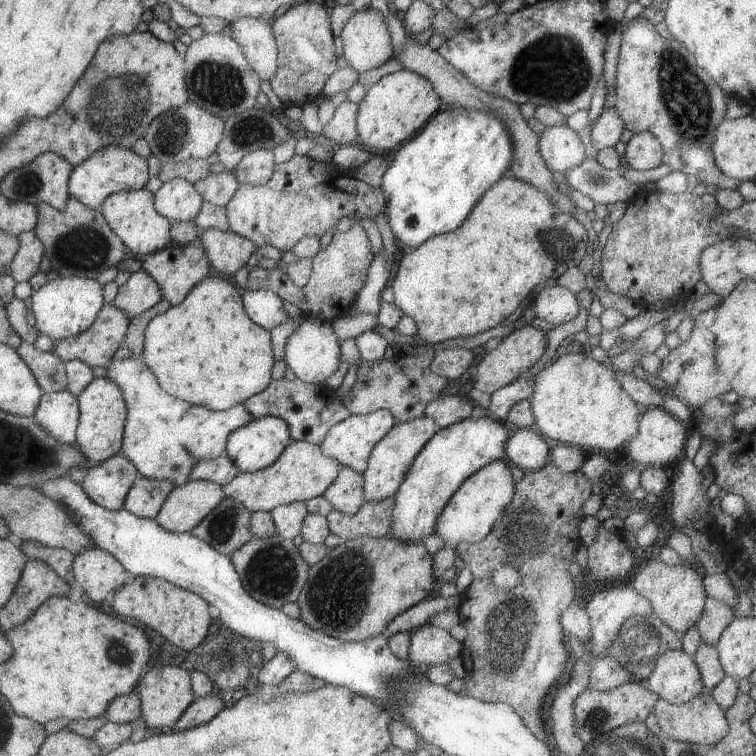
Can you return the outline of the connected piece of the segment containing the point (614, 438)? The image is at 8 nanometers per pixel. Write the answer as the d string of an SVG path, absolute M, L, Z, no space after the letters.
M589 354L560 355L533 377L534 391L529 401L535 430L541 437L606 455L637 434L642 408L621 388L615 373Z

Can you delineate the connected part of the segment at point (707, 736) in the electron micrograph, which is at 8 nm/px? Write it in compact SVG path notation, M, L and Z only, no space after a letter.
M708 691L693 697L683 704L669 704L663 699L654 702L651 713L656 718L656 723L661 730L662 737L669 737L680 743L697 743L698 745L710 745L718 743L728 731L728 724L722 708L715 704Z

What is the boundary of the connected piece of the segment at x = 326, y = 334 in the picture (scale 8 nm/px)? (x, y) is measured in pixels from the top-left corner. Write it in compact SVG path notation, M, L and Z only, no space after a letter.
M305 317L287 337L284 344L283 361L289 366L295 378L303 383L320 385L330 374L336 371L340 361L339 341L333 333L331 322L321 322Z

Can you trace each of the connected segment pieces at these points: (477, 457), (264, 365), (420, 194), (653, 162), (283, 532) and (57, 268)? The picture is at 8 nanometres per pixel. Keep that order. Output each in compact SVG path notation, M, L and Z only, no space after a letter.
M490 415L480 418L465 417L446 427L438 428L413 459L405 478L395 493L392 523L388 536L402 541L420 541L423 536L433 533L438 514L459 485L470 474L483 468L486 464L504 459L504 448L511 432L512 429L504 422L493 419Z
M208 275L195 284L178 305L170 306L147 323L142 356L141 360L167 394L212 411L227 410L260 393L272 380L271 369L276 361L272 355L270 332L257 326L245 314L242 295L237 288L219 276Z
M441 107L401 147L382 176L384 210L398 247L414 250L424 240L454 231L480 196L508 173L512 142L501 121L491 113Z
M647 131L632 134L624 158L625 165L635 170L649 170L663 163L659 141Z
M301 501L277 505L269 511L276 534L289 540L299 534L302 520L307 513L305 503Z
M73 197L66 200L62 211L43 202L35 205L37 222L32 231L43 245L51 270L57 272L59 277L95 279L103 270L124 260L124 244L109 228L99 209L89 208Z

